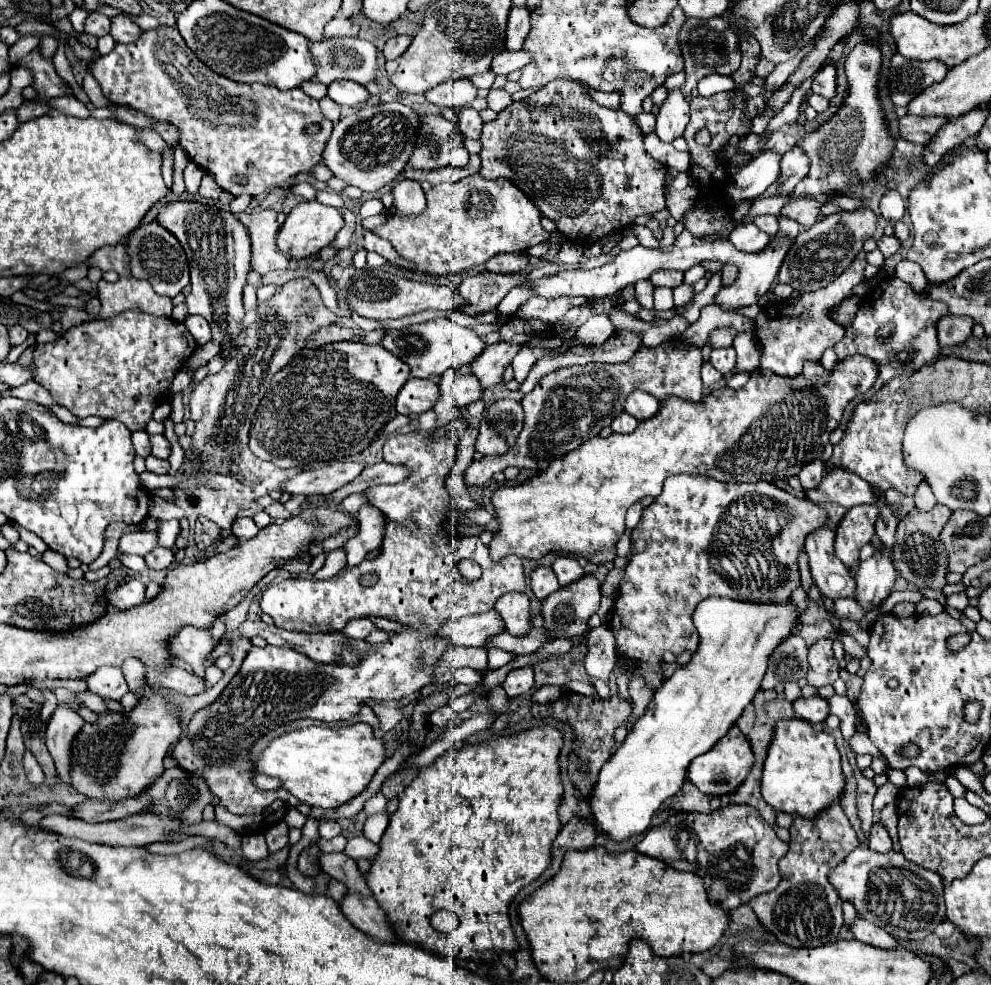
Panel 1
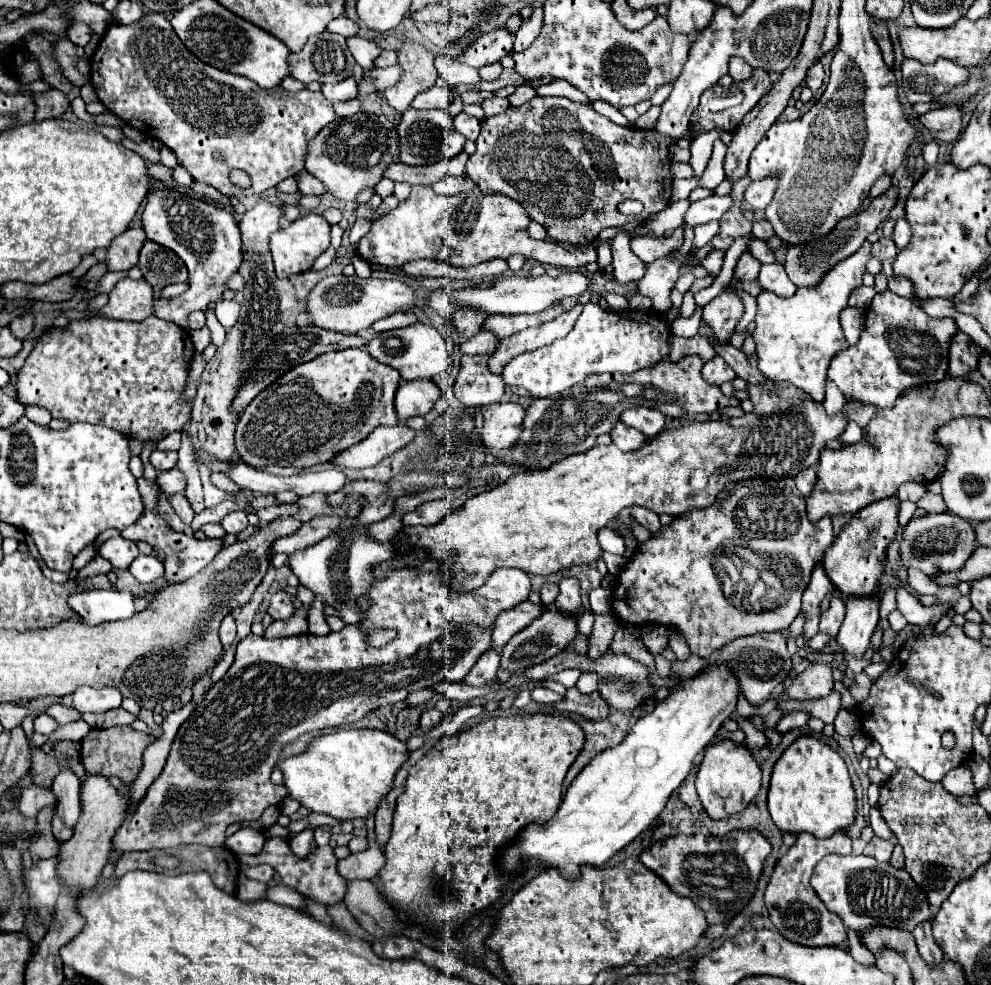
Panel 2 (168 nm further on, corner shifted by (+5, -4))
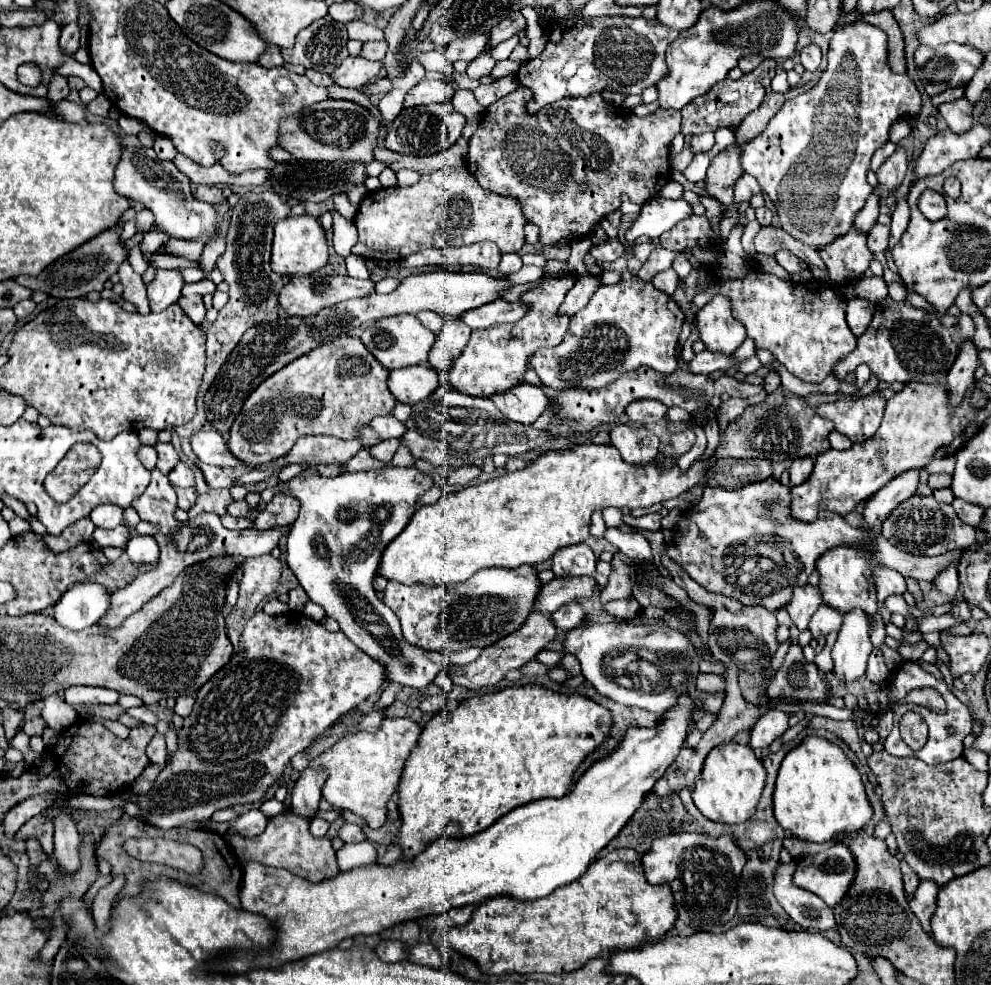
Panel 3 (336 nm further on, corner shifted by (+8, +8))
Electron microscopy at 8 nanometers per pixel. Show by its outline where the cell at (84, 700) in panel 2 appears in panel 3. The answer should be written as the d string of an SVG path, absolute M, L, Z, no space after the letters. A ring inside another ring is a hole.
M73 686L65 690L65 702L67 704L115 704L119 694L115 690L101 690L101 688L89 688L89 686Z

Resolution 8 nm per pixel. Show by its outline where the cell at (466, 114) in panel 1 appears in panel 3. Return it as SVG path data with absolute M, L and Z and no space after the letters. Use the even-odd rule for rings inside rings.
M457 90L453 94L453 106L457 112L461 112L465 118L473 118L473 120L481 120L485 114L485 108L475 100L471 90Z

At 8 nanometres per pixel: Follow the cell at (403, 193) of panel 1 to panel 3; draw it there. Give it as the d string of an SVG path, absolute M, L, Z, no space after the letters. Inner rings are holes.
M399 170L397 172L399 186L413 186L419 182L419 178L421 178L421 174L417 174L415 170Z

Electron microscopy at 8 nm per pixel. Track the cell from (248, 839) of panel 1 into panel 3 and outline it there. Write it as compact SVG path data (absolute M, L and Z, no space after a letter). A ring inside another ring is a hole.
M249 810L249 812L241 814L239 818L235 818L231 822L229 830L237 832L241 836L249 836L251 838L251 836L261 834L265 830L265 826L267 826L267 818L259 810Z

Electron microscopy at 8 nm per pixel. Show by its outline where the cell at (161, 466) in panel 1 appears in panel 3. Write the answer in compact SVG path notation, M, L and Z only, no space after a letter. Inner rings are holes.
M179 462L179 466L175 466L169 474L169 482L173 486L181 486L181 488L189 488L195 486L195 476L191 472L191 468L185 462Z

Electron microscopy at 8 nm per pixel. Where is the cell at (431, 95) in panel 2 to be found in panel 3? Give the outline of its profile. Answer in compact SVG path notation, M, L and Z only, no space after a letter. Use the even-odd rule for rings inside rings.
M421 80L417 86L413 86L409 90L409 94L405 96L403 106L405 108L413 108L413 106L421 106L421 104L433 104L433 102L447 102L451 100L453 90L449 88L447 82L443 80Z

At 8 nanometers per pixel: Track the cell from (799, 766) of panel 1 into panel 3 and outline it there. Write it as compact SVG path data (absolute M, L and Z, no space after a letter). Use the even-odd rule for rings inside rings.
M809 736L785 756L773 794L775 818L791 836L807 842L829 842L865 828L873 816L859 770L845 752L825 738Z

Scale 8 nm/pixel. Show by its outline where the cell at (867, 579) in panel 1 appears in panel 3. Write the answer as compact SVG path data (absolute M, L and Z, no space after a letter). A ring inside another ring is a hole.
M851 610L843 616L843 626L833 646L833 674L841 682L863 678L871 650L869 618L863 610Z

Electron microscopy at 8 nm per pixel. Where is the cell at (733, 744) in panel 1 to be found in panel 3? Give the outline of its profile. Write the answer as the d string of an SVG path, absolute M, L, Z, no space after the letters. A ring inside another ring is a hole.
M727 742L713 748L705 758L703 772L693 788L693 802L699 808L699 812L713 822L741 824L755 814L763 788L765 768L761 760L755 756L755 752L749 750L749 746Z

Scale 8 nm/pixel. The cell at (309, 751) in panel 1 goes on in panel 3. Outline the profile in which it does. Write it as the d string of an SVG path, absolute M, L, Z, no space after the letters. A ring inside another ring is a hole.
M387 718L379 732L349 730L319 758L311 758L313 766L325 766L329 770L329 780L323 784L323 798L339 810L355 812L371 828L381 828L387 820L387 802L397 792L403 764L417 746L419 734L421 728L411 718Z

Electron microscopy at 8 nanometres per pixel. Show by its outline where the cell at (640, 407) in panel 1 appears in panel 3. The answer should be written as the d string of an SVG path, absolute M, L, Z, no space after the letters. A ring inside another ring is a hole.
M635 400L625 410L627 418L637 424L651 424L665 418L667 408L657 400Z

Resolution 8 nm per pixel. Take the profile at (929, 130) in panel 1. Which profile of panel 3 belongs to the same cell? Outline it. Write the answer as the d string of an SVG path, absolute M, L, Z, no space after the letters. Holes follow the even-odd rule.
M967 98L941 104L937 106L937 110L953 132L967 132L973 126L973 104Z

